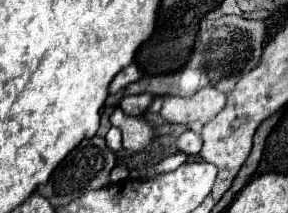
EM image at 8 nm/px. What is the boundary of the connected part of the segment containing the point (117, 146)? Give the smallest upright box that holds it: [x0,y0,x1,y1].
[106,127,122,157]

